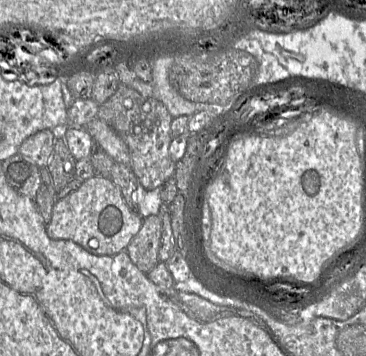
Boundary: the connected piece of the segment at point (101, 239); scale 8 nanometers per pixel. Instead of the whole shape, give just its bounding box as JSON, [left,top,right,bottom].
[46,175,142,256]

